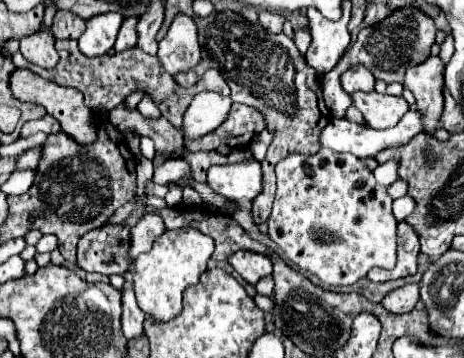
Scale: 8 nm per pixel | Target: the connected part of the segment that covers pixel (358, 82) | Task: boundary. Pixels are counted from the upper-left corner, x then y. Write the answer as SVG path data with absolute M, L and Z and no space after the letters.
M352 66L340 76L340 84L342 84L344 92L348 92L348 94L352 94L356 90L368 92L368 90L374 90L374 76L364 66Z

